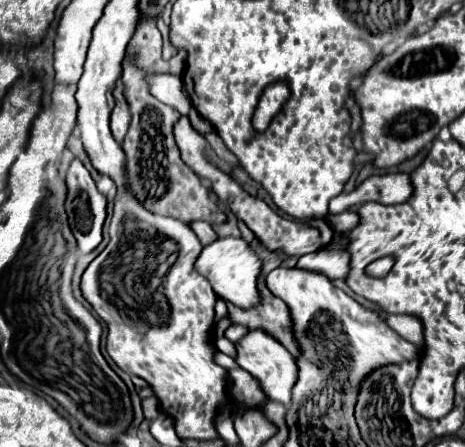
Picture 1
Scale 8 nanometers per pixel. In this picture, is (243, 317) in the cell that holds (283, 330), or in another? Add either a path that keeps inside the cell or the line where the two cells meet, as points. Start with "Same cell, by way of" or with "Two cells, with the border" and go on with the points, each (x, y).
Same cell, by way of (263, 320)

